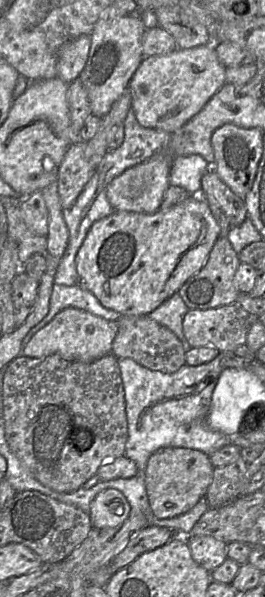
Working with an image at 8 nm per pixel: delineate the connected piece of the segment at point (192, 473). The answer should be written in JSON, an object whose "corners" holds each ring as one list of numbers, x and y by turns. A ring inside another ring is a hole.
{"corners":[[164,447,153,453,142,473,152,513,158,519,170,519,190,511,205,495,213,480,214,466,209,456,189,448]]}

